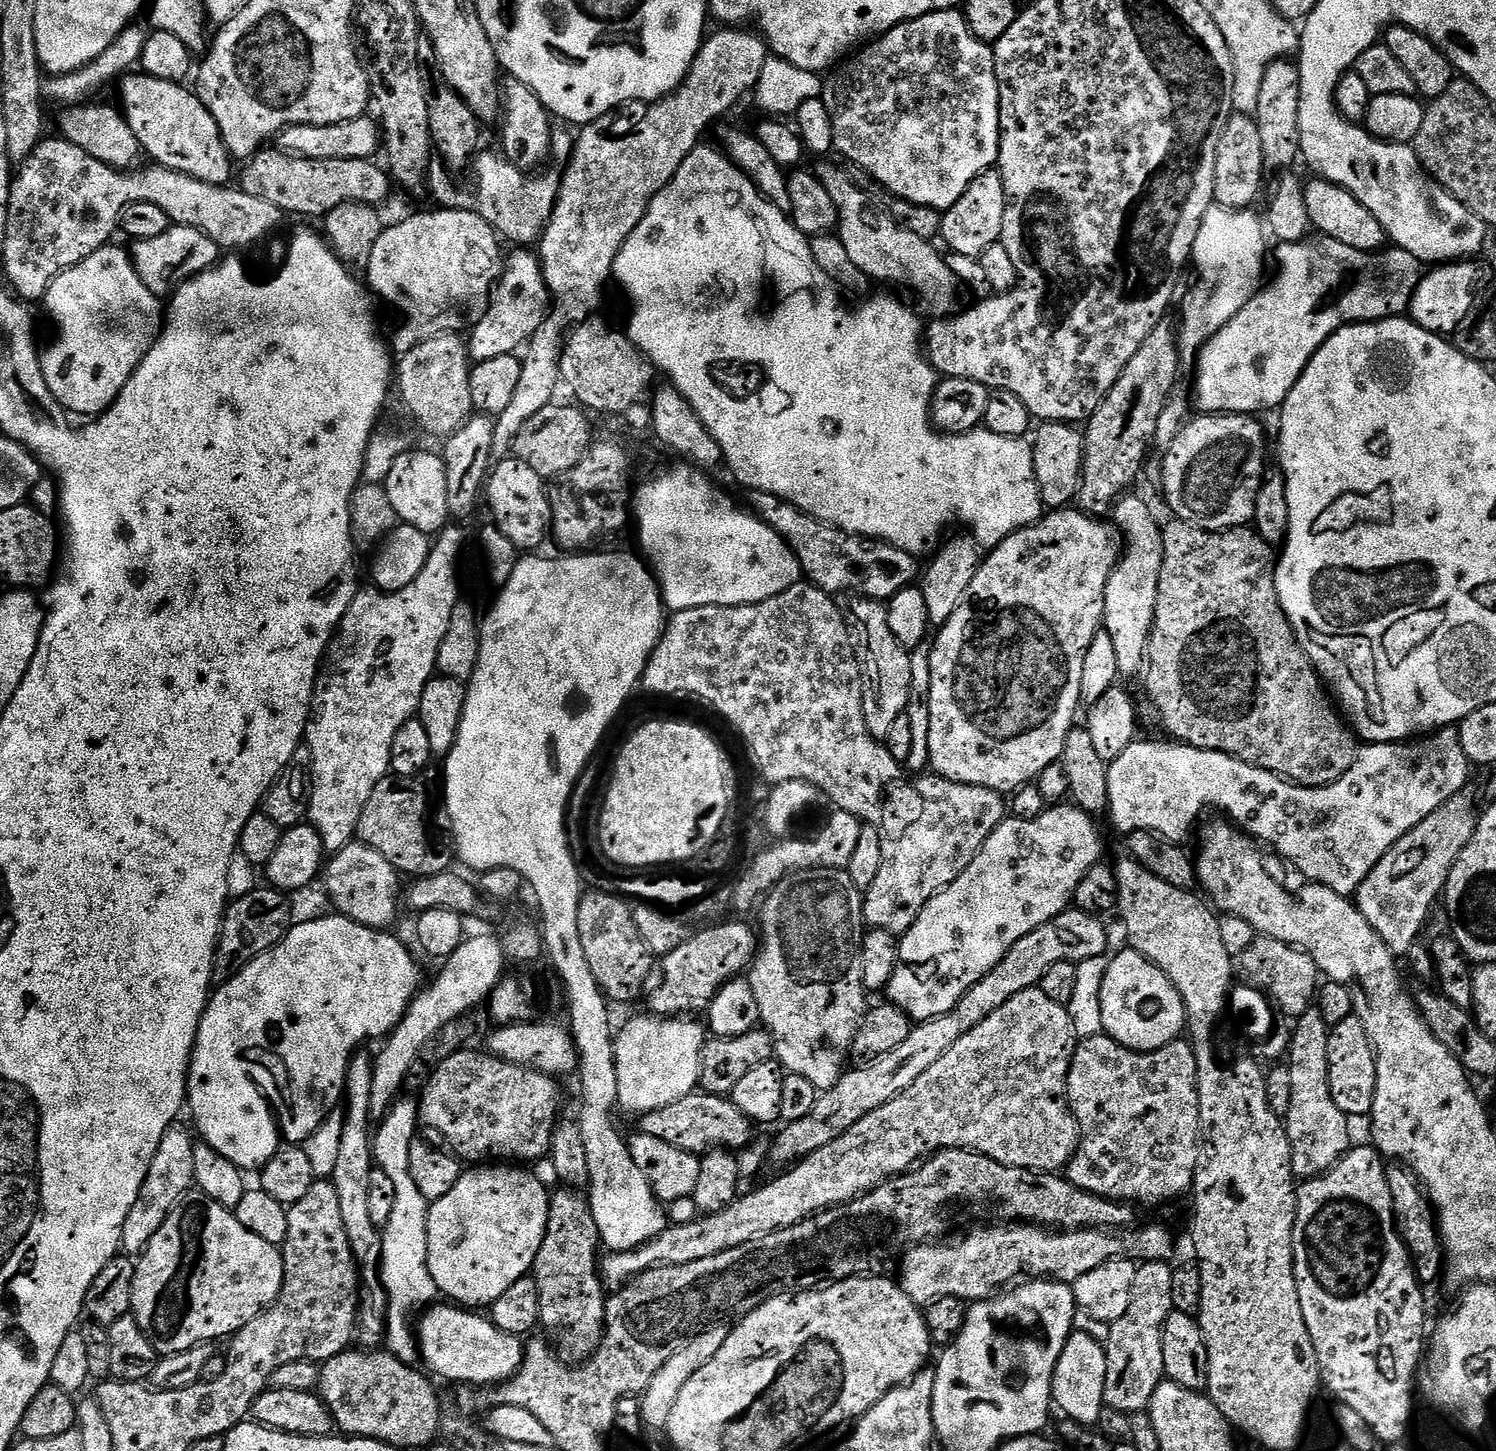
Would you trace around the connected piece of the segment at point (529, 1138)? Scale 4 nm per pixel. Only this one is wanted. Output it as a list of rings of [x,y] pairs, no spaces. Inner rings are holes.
[[[484,1050],[470,1051],[458,1051],[431,1069],[432,1074],[418,1096],[419,1119],[423,1123],[425,1120],[438,1135],[445,1136],[447,1147],[464,1162],[524,1162],[520,1160],[540,1160],[543,1156],[545,1159],[551,1153],[552,1135],[562,1116],[561,1085],[553,1077],[525,1068],[523,1064],[508,1064]]]

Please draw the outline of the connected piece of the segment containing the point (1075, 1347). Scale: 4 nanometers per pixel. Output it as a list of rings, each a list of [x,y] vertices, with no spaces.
[[[1073,1331],[1056,1363],[1052,1379],[1052,1398],[1057,1409],[1064,1411],[1067,1419],[1085,1426],[1096,1426],[1100,1415],[1106,1412],[1106,1354],[1104,1344],[1090,1334]]]

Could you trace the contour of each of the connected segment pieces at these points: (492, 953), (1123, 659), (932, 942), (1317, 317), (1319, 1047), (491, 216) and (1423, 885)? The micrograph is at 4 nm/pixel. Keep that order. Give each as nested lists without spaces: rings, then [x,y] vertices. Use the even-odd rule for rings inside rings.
[[[469,935],[454,954],[443,961],[444,969],[436,976],[436,981],[432,985],[417,992],[415,1000],[408,1005],[404,1019],[392,1029],[390,1035],[383,1041],[384,1049],[380,1053],[375,1053],[372,1066],[372,1115],[380,1118],[392,1108],[398,1094],[396,1091],[405,1087],[405,1080],[409,1073],[417,1067],[417,1056],[423,1046],[430,1038],[438,1034],[438,1030],[447,1023],[454,1022],[460,1016],[465,1016],[473,1010],[479,1009],[480,1003],[487,1001],[491,997],[492,991],[500,983],[505,975],[504,964],[506,965],[506,948],[492,936],[472,936]]]
[[[1125,495],[1114,508],[1114,524],[1122,533],[1124,545],[1122,559],[1112,571],[1106,588],[1102,625],[1103,631],[1108,632],[1110,638],[1114,638],[1118,666],[1125,677],[1134,675],[1136,667],[1145,663],[1152,634],[1152,620],[1156,616],[1158,582],[1164,565],[1164,534],[1161,521],[1158,522],[1152,517],[1146,501],[1132,495]]]
[[[1052,806],[1032,820],[1005,818],[992,831],[990,838],[986,838],[982,850],[974,858],[974,862],[970,862],[966,871],[949,888],[943,888],[937,896],[930,898],[930,902],[926,902],[926,906],[918,914],[918,918],[908,928],[908,931],[899,937],[900,960],[896,964],[896,973],[888,983],[887,999],[897,1008],[902,1009],[914,1022],[938,1018],[942,1014],[954,1010],[954,1006],[958,1006],[958,1002],[968,993],[970,986],[974,986],[983,976],[990,974],[990,970],[994,970],[994,966],[998,966],[998,962],[1002,962],[1002,958],[1008,953],[1010,946],[1014,946],[1014,942],[1018,942],[1018,938],[1026,938],[1026,934],[1030,934],[1030,930],[1034,930],[1038,926],[1050,922],[1058,914],[1068,911],[1078,890],[1078,882],[1082,882],[1082,878],[1086,878],[1086,870],[1090,870],[1102,860],[1102,856],[1100,856],[1100,832],[1092,820],[1095,819],[1083,808],[1075,806]]]
[[[1317,235],[1315,237],[1316,240],[1312,239],[1305,238],[1299,240],[1297,244],[1280,244],[1278,248],[1280,250],[1280,273],[1277,274],[1276,281],[1269,288],[1267,286],[1261,287],[1257,291],[1255,298],[1250,302],[1246,302],[1246,306],[1238,314],[1234,314],[1234,318],[1230,318],[1230,322],[1226,322],[1226,326],[1222,326],[1222,330],[1218,330],[1218,334],[1211,336],[1207,344],[1200,349],[1199,357],[1194,365],[1194,371],[1196,371],[1196,404],[1200,407],[1199,411],[1201,413],[1227,414],[1230,412],[1242,412],[1245,414],[1260,414],[1263,408],[1279,409],[1283,405],[1284,399],[1290,394],[1290,390],[1294,390],[1298,378],[1304,372],[1304,368],[1310,362],[1312,355],[1339,328],[1345,328],[1348,324],[1359,324],[1370,320],[1396,318],[1401,314],[1407,313],[1408,303],[1412,300],[1414,290],[1420,285],[1420,277],[1422,275],[1421,261],[1416,260],[1414,254],[1403,252],[1401,248],[1395,246],[1377,252],[1363,252],[1362,250],[1354,250],[1337,240],[1331,240],[1329,236]]]
[[[1319,1007],[1306,1010],[1295,1021],[1291,1029],[1291,1042],[1286,1053],[1286,1064],[1290,1070],[1290,1110],[1286,1117],[1288,1141],[1292,1151],[1292,1170],[1301,1181],[1312,1180],[1315,1176],[1323,1176],[1338,1163],[1353,1147],[1350,1118],[1338,1106],[1334,1106],[1334,1098],[1330,1094],[1330,1026],[1320,1013]]]
[[[477,155],[474,160],[475,211],[479,212],[480,217],[496,229],[505,241],[535,245],[552,217],[552,207],[556,205],[556,196],[560,193],[561,173],[545,171],[543,174],[525,174],[515,168],[509,160],[504,159],[503,155],[484,155]],[[544,174],[545,176],[540,176]]]
[[[1471,790],[1459,792],[1457,796],[1452,796],[1442,805],[1430,818],[1426,818],[1414,830],[1410,830],[1397,844],[1387,852],[1378,862],[1362,882],[1362,886],[1354,893],[1354,903],[1359,908],[1360,913],[1374,926],[1378,938],[1386,942],[1390,951],[1403,954],[1411,953],[1417,947],[1416,939],[1420,936],[1420,931],[1424,928],[1424,923],[1428,920],[1428,915],[1432,912],[1436,900],[1441,899],[1444,887],[1448,885],[1448,875],[1454,866],[1454,862],[1462,854],[1462,850],[1470,842],[1470,838],[1476,833],[1476,821],[1478,819],[1478,808],[1476,812],[1476,796]]]

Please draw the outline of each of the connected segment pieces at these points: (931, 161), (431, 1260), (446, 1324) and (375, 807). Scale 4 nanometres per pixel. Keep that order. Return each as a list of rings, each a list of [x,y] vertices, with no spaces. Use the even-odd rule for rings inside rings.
[[[963,11],[931,12],[904,24],[896,24],[889,32],[875,37],[855,54],[849,55],[828,78],[822,99],[834,126],[834,149],[837,153],[841,152],[850,163],[857,164],[866,175],[873,176],[885,188],[885,193],[911,204],[934,208],[943,214],[950,206],[954,206],[954,202],[958,202],[958,198],[962,198],[976,176],[989,171],[1000,159],[1000,95],[992,48],[974,38],[970,26],[964,21]]]
[[[476,1166],[473,1168],[476,1168],[473,1172],[461,1171],[458,1182],[454,1185],[454,1190],[450,1190],[450,1194],[446,1194],[446,1198],[431,1201],[428,1209],[428,1265],[437,1289],[443,1295],[445,1292],[449,1296],[445,1296],[449,1301],[460,1306],[476,1306],[472,1304],[490,1306],[498,1298],[502,1298],[502,1294],[506,1294],[506,1290],[510,1290],[510,1286],[514,1286],[514,1282],[518,1282],[532,1272],[532,1263],[536,1260],[538,1250],[542,1246],[542,1238],[546,1234],[550,1192],[549,1189],[544,1189],[544,1184],[538,1177],[523,1172],[520,1169],[523,1167],[520,1166]]]
[[[448,1302],[427,1309],[428,1317],[418,1324],[418,1347],[423,1363],[428,1363],[438,1375],[464,1384],[460,1386],[499,1386],[520,1371],[525,1341],[498,1330],[487,1315],[475,1316],[472,1312],[475,1311]]]
[[[386,778],[378,782],[356,827],[356,840],[359,843],[382,854],[386,862],[395,866],[397,873],[405,877],[408,875],[408,878],[442,874],[453,867],[453,857],[448,857],[428,833],[428,796],[423,786],[416,783],[420,782],[408,778]]]

